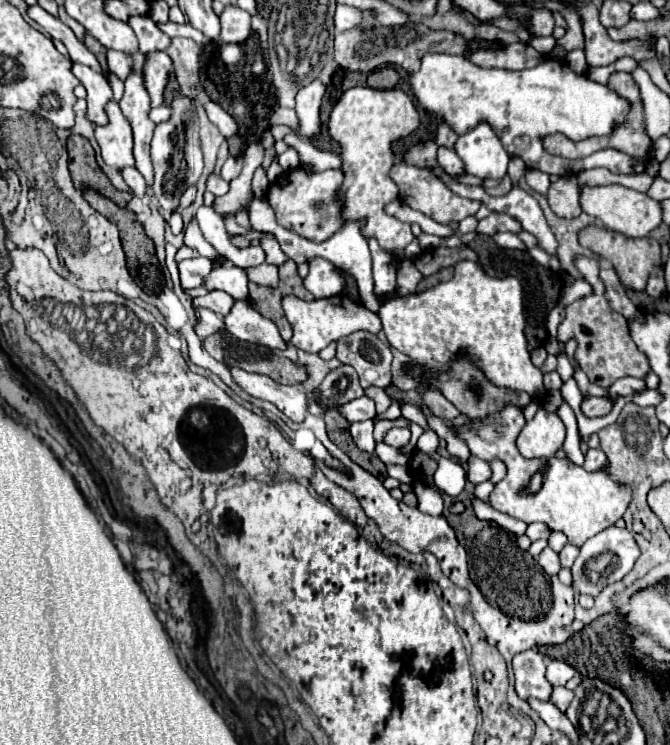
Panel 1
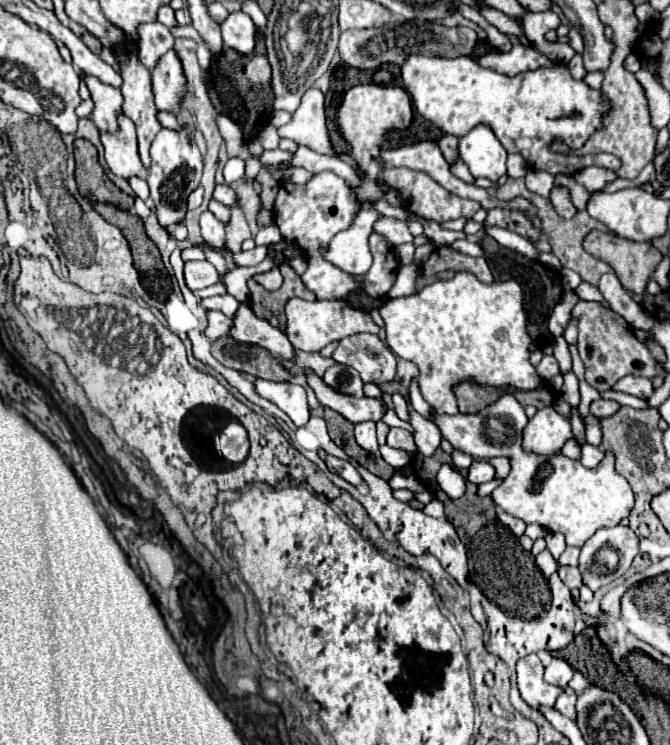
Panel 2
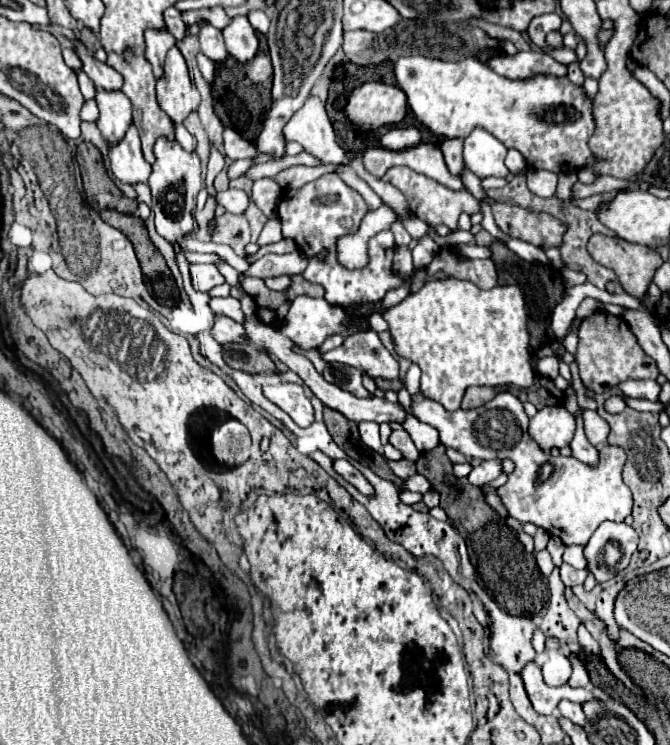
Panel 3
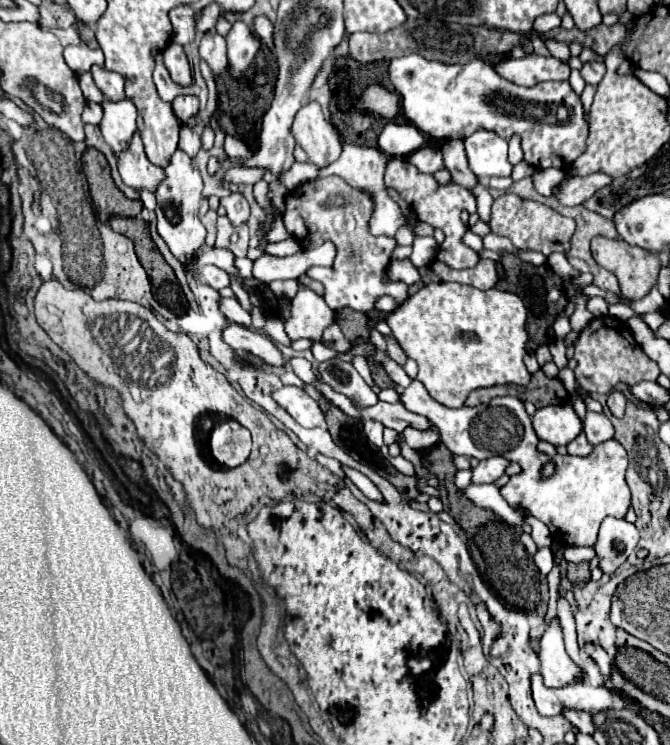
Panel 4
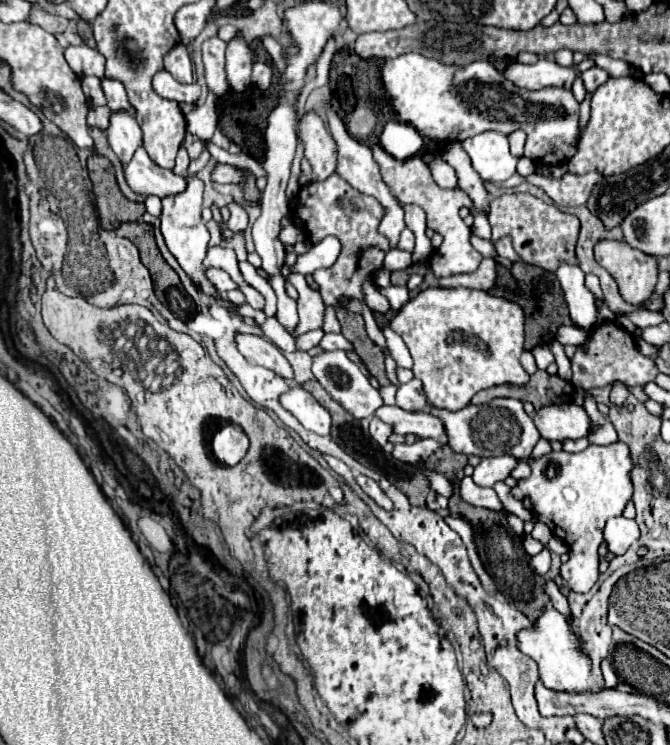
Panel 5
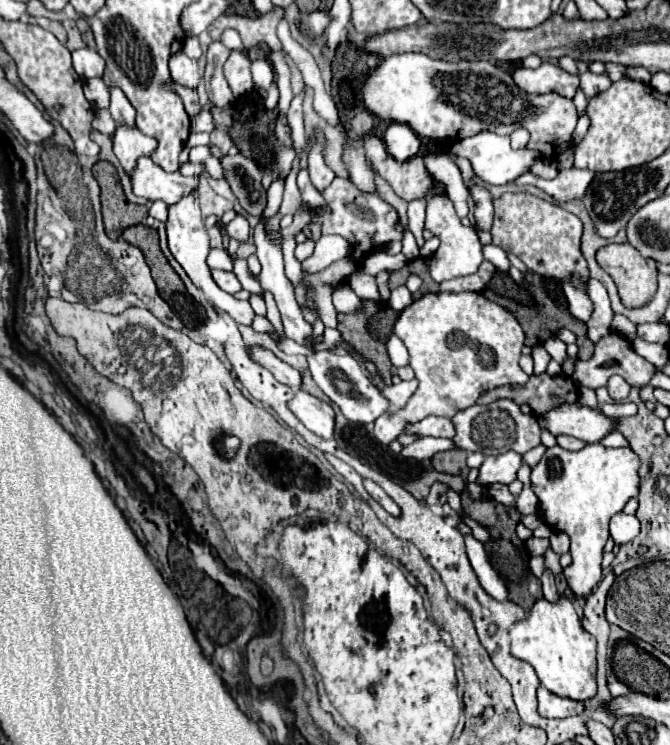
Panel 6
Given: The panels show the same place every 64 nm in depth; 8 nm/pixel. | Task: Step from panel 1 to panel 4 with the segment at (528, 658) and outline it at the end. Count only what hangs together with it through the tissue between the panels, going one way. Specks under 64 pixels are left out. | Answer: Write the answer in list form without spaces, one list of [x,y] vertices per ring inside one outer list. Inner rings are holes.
[[[540,674],[532,676],[532,694],[542,716],[562,714],[564,708],[600,714],[606,710],[634,710],[638,706],[638,700],[624,698],[608,686],[592,688],[588,684],[572,684],[564,688],[548,688],[544,686]]]

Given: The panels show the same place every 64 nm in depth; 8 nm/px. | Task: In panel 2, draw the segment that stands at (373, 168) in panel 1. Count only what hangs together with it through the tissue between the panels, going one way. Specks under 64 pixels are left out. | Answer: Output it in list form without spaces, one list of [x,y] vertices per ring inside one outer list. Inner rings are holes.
[[[360,84],[360,86],[354,86],[346,92],[344,102],[338,110],[338,124],[340,124],[342,136],[352,146],[352,158],[360,164],[362,172],[366,172],[366,176],[362,176],[362,186],[354,190],[360,204],[382,198],[384,190],[388,188],[388,186],[380,186],[374,182],[382,174],[378,152],[380,152],[380,144],[384,142],[384,134],[388,130],[394,130],[394,128],[396,130],[408,128],[410,122],[412,122],[412,102],[410,102],[408,92],[400,86],[394,86],[394,84]],[[380,218],[374,224],[374,232],[386,236],[392,246],[400,246],[400,244],[406,244],[406,242],[414,240],[414,236],[408,232],[406,222],[396,220],[396,218]]]

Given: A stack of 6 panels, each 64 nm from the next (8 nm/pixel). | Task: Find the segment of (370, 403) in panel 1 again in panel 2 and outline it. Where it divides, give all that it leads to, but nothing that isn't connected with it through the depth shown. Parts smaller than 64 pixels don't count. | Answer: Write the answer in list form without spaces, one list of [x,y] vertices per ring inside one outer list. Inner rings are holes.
[[[306,368],[304,374],[306,374],[306,382],[314,390],[318,402],[322,406],[328,406],[328,408],[336,410],[338,414],[342,414],[352,424],[366,422],[366,420],[378,422],[386,414],[386,406],[378,398],[368,398],[368,396],[356,398],[356,396],[340,394],[334,388],[330,388],[328,384],[324,384],[324,380],[320,376],[316,376],[312,370]]]

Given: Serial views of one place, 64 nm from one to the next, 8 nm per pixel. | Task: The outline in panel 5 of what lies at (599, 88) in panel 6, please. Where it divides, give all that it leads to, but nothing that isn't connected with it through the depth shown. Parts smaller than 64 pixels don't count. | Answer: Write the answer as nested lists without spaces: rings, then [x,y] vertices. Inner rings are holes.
[[[592,68],[592,70],[586,70],[586,72],[582,72],[580,74],[580,78],[582,78],[582,82],[584,82],[584,88],[588,90],[588,92],[594,92],[596,88],[600,88],[602,84],[606,84],[606,72],[602,70],[602,68]]]

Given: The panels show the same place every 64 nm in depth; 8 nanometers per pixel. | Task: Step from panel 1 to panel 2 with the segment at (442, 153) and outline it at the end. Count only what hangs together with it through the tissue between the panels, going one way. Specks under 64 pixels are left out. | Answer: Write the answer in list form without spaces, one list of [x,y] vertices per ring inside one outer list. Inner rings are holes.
[[[458,160],[450,170],[452,170],[452,174],[454,174],[454,176],[458,176],[460,180],[464,180],[466,184],[474,184],[474,176],[470,174],[468,166],[466,166],[462,160]]]

